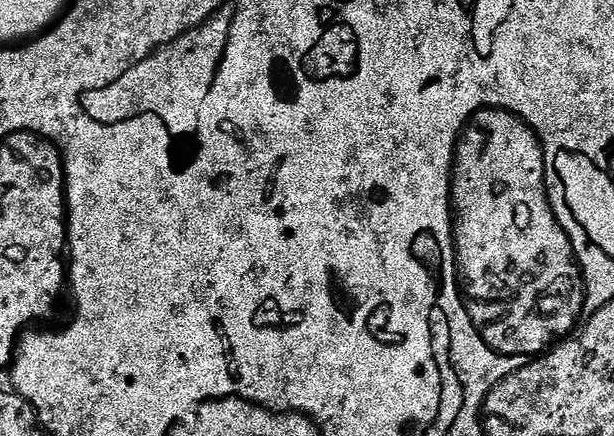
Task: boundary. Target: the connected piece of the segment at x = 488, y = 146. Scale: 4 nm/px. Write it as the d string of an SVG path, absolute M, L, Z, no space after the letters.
M485 108L474 115L470 123L463 128L461 136L458 137L457 155L460 157L460 172L462 168L462 200L455 199L452 204L452 219L454 221L454 244L456 247L456 263L458 268L466 268L466 276L474 280L474 288L490 288L494 292L494 284L506 284L502 290L510 290L504 296L492 296L492 298L481 298L474 294L468 286L468 294L464 297L467 308L476 310L476 320L478 323L478 333L486 337L486 345L501 356L512 356L515 358L532 358L532 350L520 350L520 348L508 348L508 344L514 338L524 338L524 336L540 336L540 324L546 324L550 316L550 310L556 308L556 300L560 300L562 294L556 294L560 288L560 282L576 280L576 288L584 288L584 277L582 269L578 263L578 258L574 254L574 247L570 241L570 235L563 230L560 222L554 213L554 207L550 204L550 197L546 186L546 156L542 152L542 141L539 140L537 132L534 131L526 121L519 119L514 112L504 111L502 108Z

